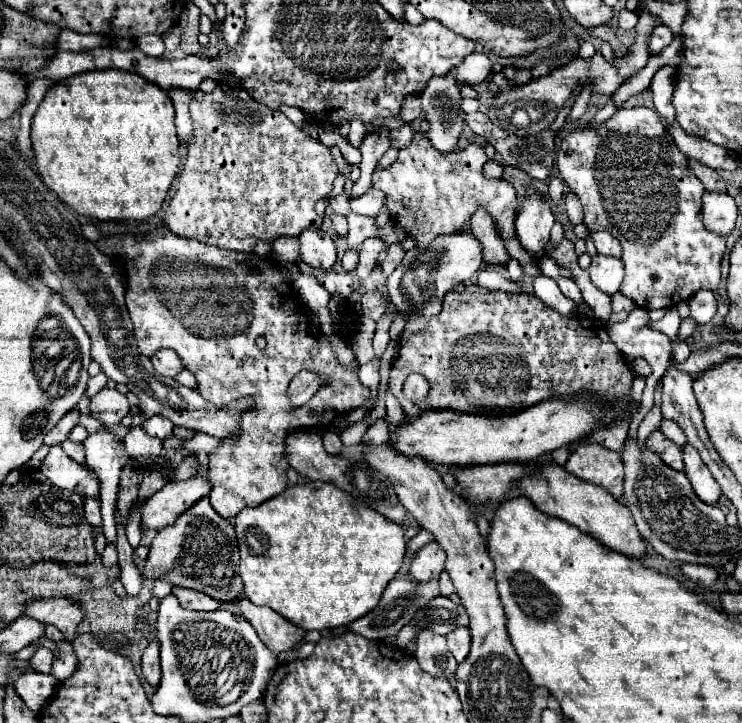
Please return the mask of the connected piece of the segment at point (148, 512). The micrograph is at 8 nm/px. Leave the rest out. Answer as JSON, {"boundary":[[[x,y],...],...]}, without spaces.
{"boundary":[[[190,477],[186,481],[168,481],[142,505],[142,525],[146,529],[162,529],[174,525],[184,509],[190,509],[200,497],[206,497],[212,483],[204,477]]]}

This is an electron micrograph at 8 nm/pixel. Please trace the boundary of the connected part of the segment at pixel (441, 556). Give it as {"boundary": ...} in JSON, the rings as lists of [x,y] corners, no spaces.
{"boundary":[[[432,541],[416,551],[412,565],[410,565],[410,575],[416,581],[428,581],[432,577],[438,577],[440,571],[444,569],[444,561],[446,561],[444,549],[440,549],[440,545]]]}

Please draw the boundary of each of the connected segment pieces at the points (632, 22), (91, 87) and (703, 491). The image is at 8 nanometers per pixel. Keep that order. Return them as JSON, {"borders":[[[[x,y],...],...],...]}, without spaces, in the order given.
{"borders":[[[[622,9],[620,13],[618,13],[618,25],[622,27],[622,29],[634,29],[636,27],[636,21],[638,21],[638,17],[636,17],[636,13],[634,11],[628,11],[628,9]]],[[[120,69],[88,71],[54,85],[32,119],[30,139],[38,175],[48,189],[78,215],[98,221],[140,221],[158,213],[180,167],[180,143],[168,93],[136,73]]],[[[692,445],[684,447],[684,465],[686,465],[686,477],[690,479],[694,493],[708,505],[714,505],[722,497],[722,489],[712,477],[710,469],[700,459],[698,451]]]]}

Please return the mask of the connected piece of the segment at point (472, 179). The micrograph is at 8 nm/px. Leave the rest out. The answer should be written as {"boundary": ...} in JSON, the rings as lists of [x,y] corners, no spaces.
{"boundary":[[[417,133],[413,142],[406,148],[399,150],[398,159],[388,169],[376,169],[372,175],[372,187],[384,191],[388,195],[386,209],[392,215],[392,221],[408,231],[408,235],[416,241],[418,247],[426,247],[438,235],[456,233],[468,227],[470,217],[478,207],[486,207],[494,221],[500,223],[502,239],[516,239],[514,233],[514,217],[516,217],[516,191],[504,179],[488,179],[482,175],[482,165],[486,163],[484,147],[470,143],[464,151],[454,153],[438,153],[429,140],[422,133]]]}

